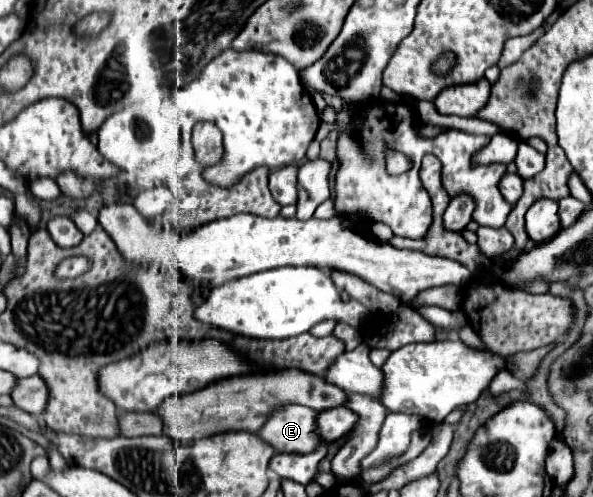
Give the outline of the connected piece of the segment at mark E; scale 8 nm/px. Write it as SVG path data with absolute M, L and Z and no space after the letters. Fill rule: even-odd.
M281 406L257 430L257 436L269 442L275 452L309 454L321 444L315 432L315 416L317 412L307 406Z

